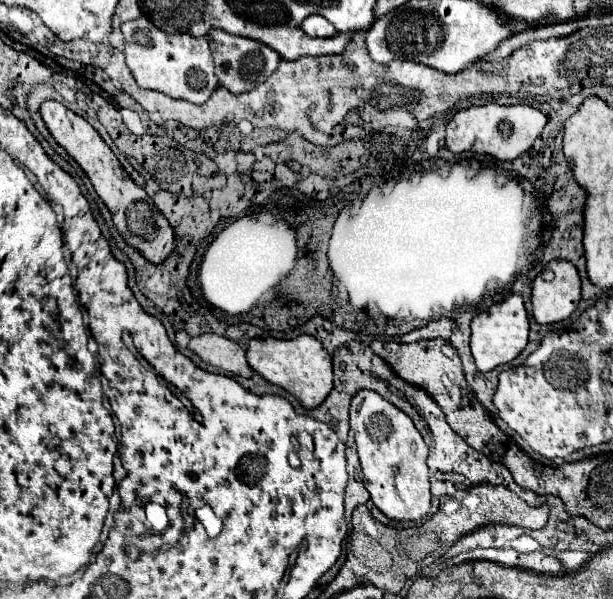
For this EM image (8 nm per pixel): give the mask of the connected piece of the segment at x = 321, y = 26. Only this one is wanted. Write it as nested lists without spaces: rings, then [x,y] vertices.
[[[309,16],[307,20],[303,20],[301,28],[315,38],[331,38],[335,36],[335,28],[331,28],[331,24],[327,24],[327,20],[323,20],[323,16]]]

